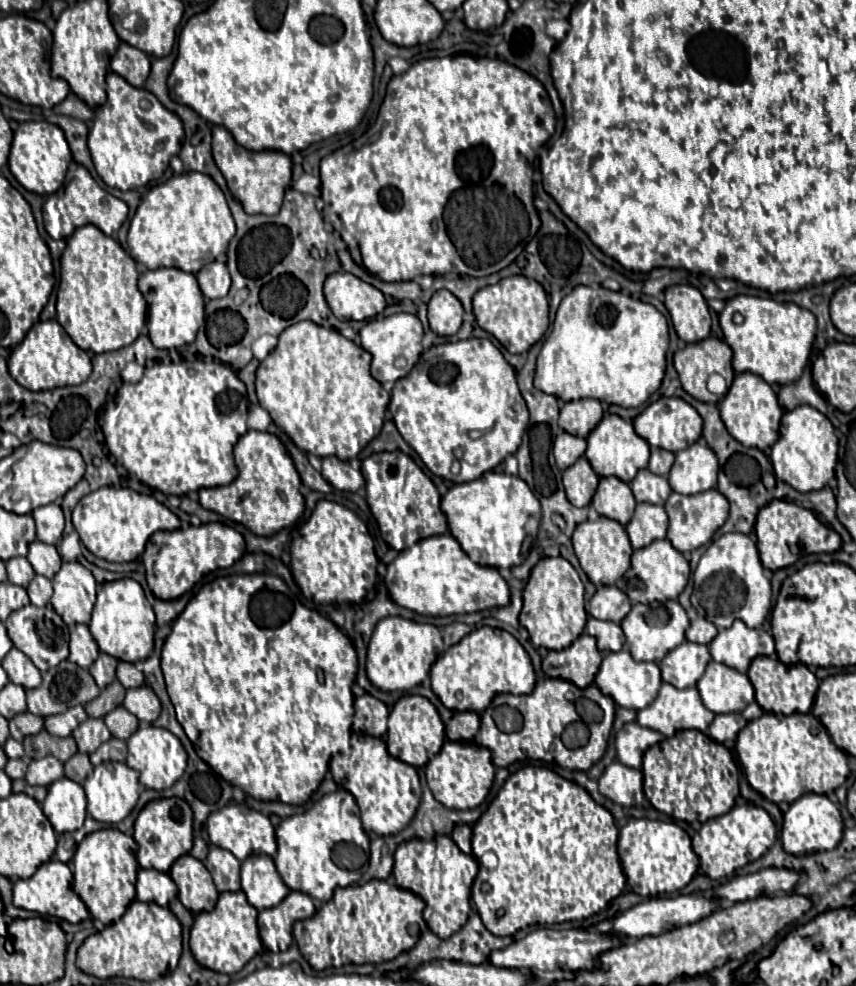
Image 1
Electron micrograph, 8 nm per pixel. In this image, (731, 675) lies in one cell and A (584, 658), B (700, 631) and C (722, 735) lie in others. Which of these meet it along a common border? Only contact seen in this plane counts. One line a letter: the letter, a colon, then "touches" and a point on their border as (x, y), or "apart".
A: apart
B: apart
C: touches (727, 712)

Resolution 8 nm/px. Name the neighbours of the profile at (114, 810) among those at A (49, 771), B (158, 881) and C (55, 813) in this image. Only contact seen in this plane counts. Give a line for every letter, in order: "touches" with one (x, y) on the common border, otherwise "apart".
A: apart
B: apart
C: touches (85, 799)

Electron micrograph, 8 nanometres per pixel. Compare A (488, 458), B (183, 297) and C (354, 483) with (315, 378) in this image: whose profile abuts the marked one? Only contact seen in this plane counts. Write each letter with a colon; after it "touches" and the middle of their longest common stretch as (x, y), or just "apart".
A: touches (389, 401)
B: apart
C: touches (337, 457)

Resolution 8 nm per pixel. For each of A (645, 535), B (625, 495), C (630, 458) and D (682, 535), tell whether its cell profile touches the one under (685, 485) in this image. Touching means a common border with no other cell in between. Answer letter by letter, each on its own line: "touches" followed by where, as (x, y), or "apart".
A: apart
B: apart
C: apart
D: touches (693, 493)

